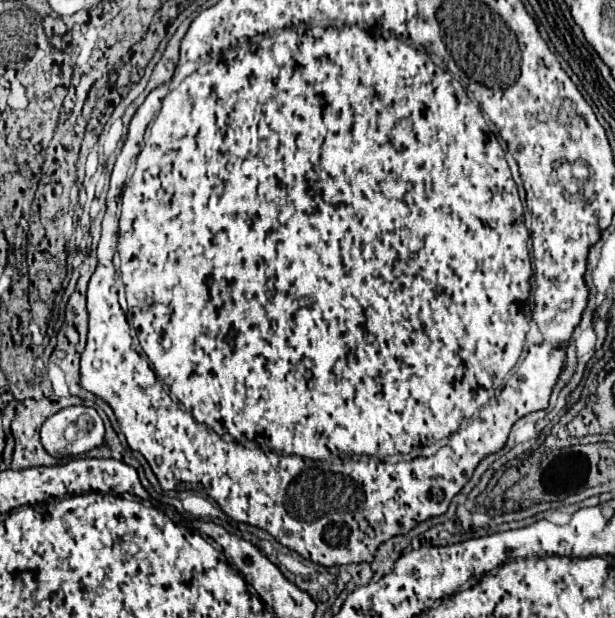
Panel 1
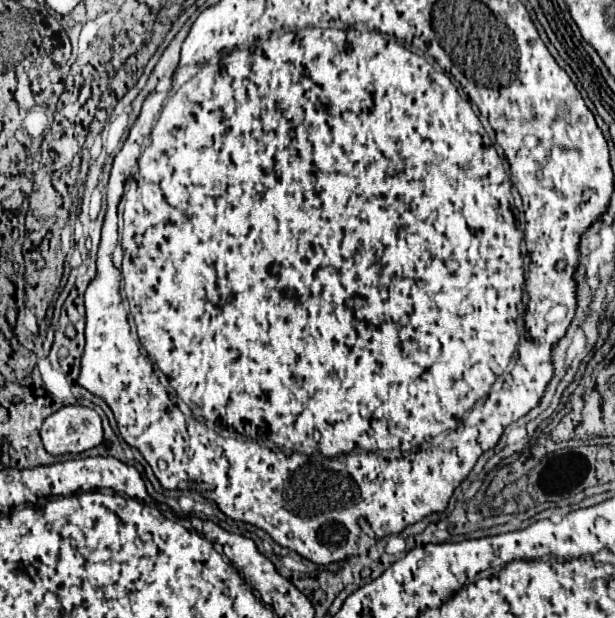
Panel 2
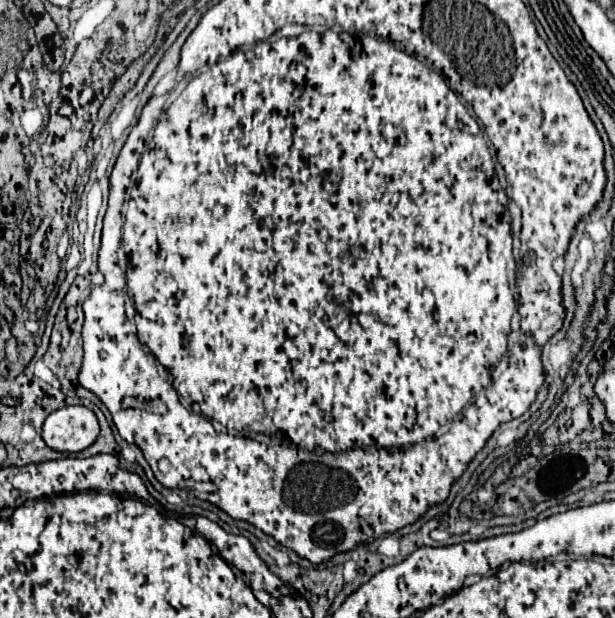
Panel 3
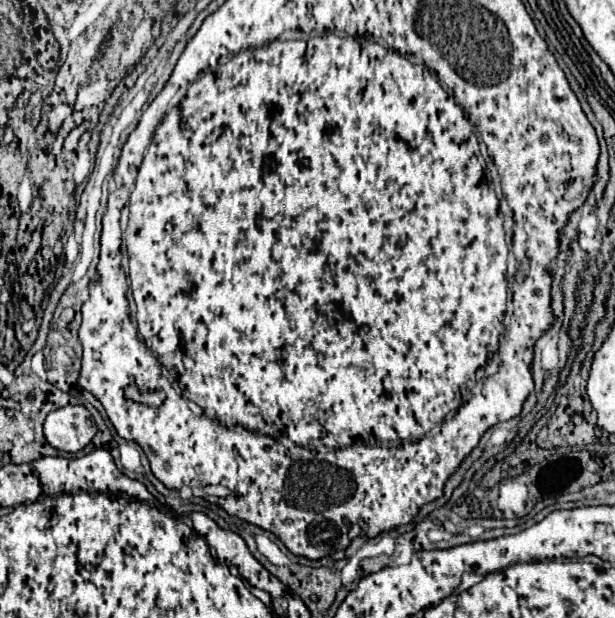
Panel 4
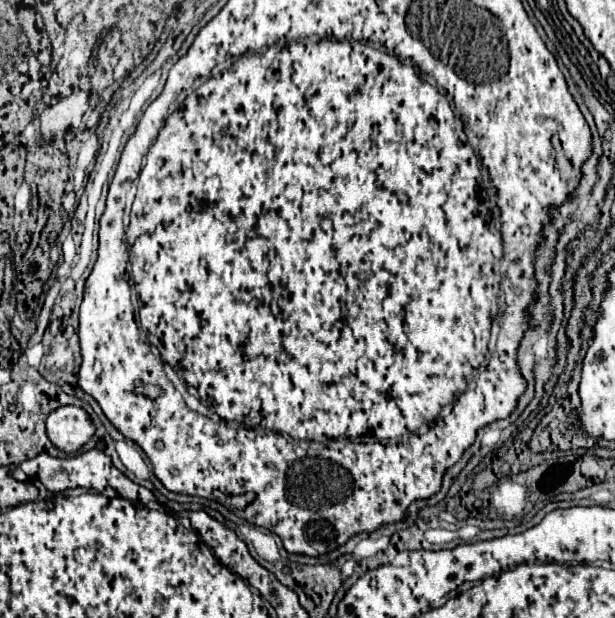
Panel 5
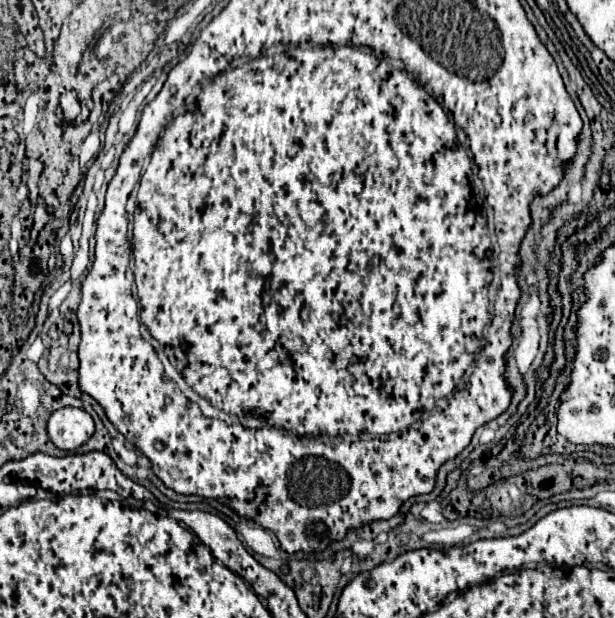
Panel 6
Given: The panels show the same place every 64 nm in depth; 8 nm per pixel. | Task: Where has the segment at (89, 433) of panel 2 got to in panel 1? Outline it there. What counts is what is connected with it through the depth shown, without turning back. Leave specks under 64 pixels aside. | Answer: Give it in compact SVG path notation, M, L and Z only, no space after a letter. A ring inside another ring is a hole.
M70 406L58 410L54 416L50 416L42 428L40 428L40 440L44 450L54 458L70 458L70 456L82 456L104 442L104 422L100 414L94 408L88 406Z

